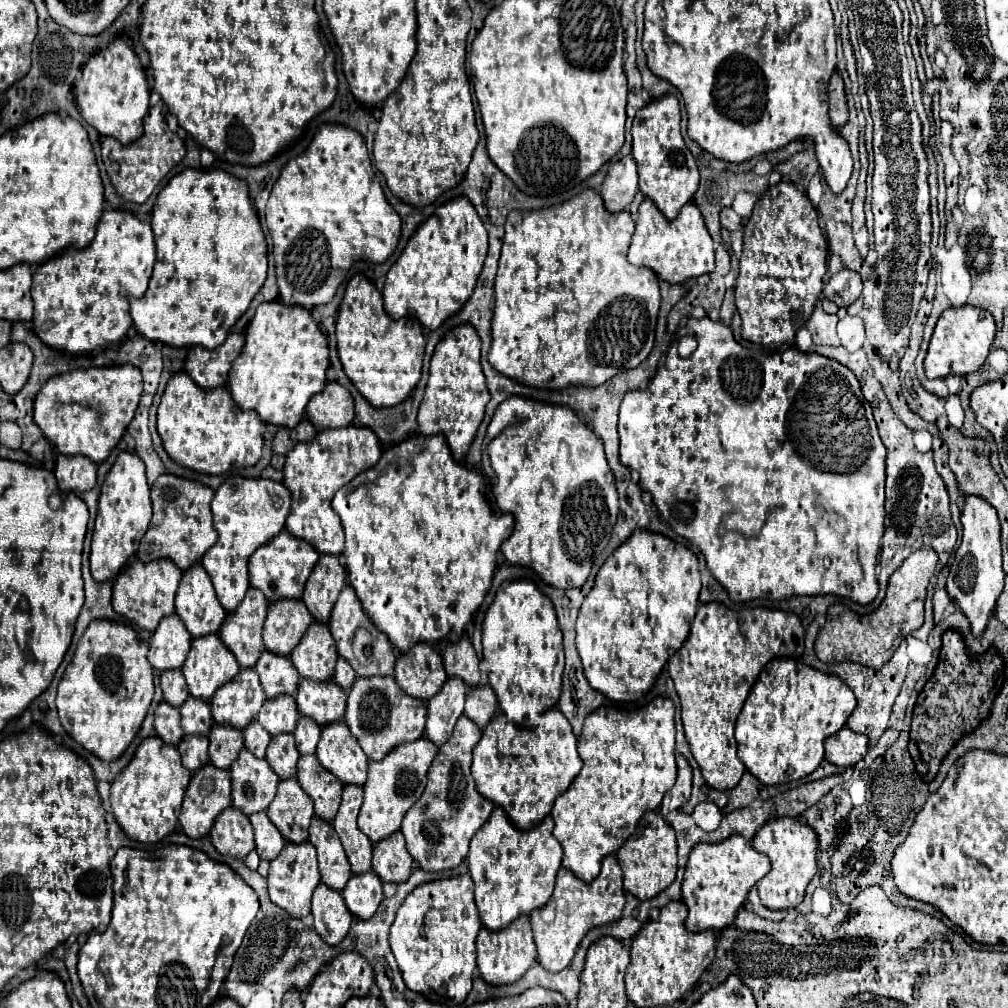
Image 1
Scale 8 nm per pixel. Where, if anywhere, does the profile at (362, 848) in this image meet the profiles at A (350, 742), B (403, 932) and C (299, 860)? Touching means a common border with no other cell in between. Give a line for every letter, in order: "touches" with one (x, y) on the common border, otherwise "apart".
A: touches (354, 784)
B: apart
C: apart

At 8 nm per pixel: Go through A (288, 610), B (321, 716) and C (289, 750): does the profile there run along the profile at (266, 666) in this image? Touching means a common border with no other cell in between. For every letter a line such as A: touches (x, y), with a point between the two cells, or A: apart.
A: touches (276, 654)
B: touches (297, 687)
C: apart

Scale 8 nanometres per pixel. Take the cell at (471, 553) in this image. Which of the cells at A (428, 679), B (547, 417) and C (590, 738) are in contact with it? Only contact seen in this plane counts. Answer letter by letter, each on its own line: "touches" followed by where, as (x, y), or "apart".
A: touches (418, 643)
B: touches (504, 512)
C: apart

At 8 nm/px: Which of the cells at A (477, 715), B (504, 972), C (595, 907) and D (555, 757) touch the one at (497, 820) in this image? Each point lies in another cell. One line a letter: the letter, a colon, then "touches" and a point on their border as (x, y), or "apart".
A: apart
B: touches (506, 925)
C: touches (554, 882)
D: touches (515, 824)

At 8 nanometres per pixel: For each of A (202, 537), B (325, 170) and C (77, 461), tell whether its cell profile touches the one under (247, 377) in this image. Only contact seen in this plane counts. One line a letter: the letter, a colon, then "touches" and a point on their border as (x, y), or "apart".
A: apart
B: touches (294, 305)
C: apart

